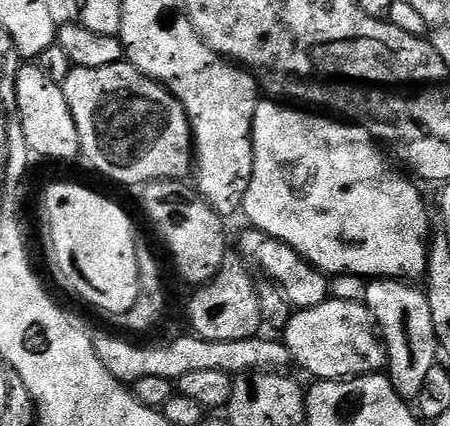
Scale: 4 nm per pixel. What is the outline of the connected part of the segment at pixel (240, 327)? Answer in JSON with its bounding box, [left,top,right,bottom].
[190,257,263,341]

